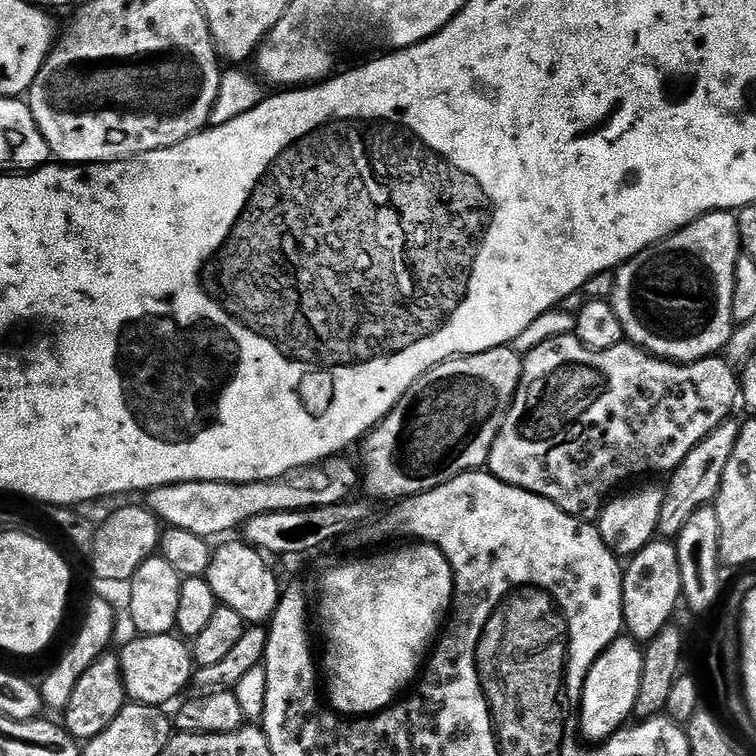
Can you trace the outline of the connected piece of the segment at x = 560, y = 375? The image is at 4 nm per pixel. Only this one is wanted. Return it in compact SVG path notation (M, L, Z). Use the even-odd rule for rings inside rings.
M575 334L552 336L541 344L536 344L527 353L523 353L524 369L520 375L519 395L528 396L518 406L520 410L512 412L504 420L500 433L490 440L492 449L488 455L487 471L510 486L518 486L527 492L538 494L554 502L566 514L577 516L579 520L592 522L599 517L606 501L613 495L615 484L628 480L631 476L640 476L643 472L671 473L683 460L707 438L717 426L733 415L732 407L738 404L738 372L731 368L723 355L708 356L705 360L695 360L692 364L678 364L670 360L661 360L643 347L635 348L631 342L610 346L610 350L590 350Z

